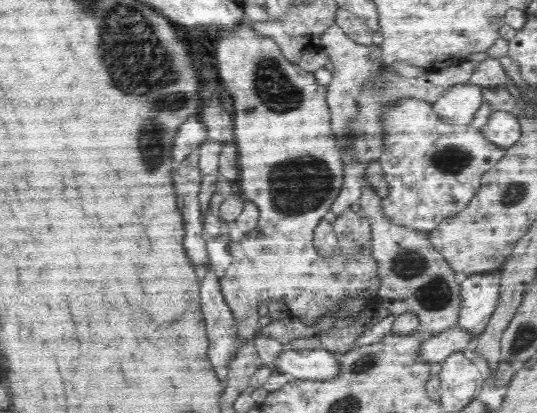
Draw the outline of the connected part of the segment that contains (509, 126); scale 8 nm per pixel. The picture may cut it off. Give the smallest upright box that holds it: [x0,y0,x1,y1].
[481,111,521,149]

